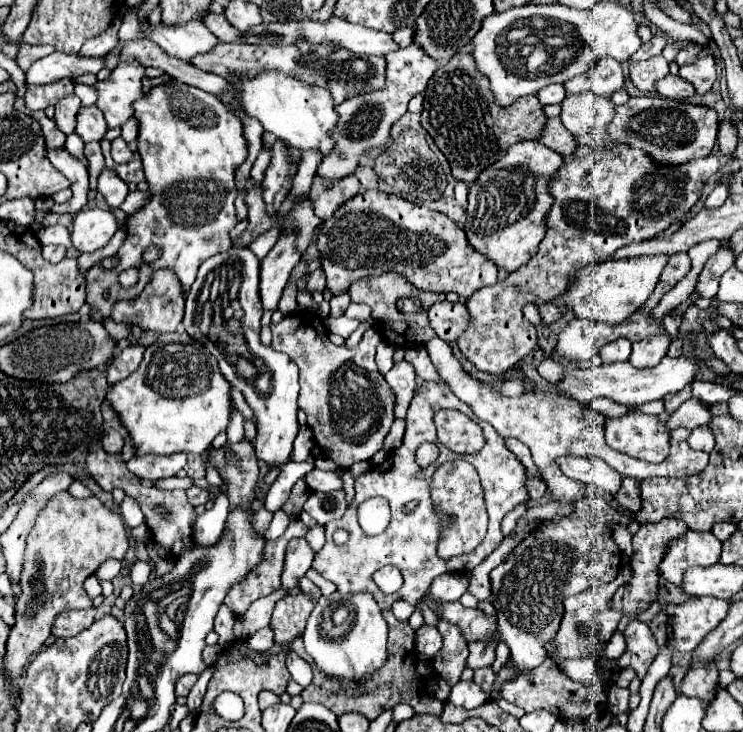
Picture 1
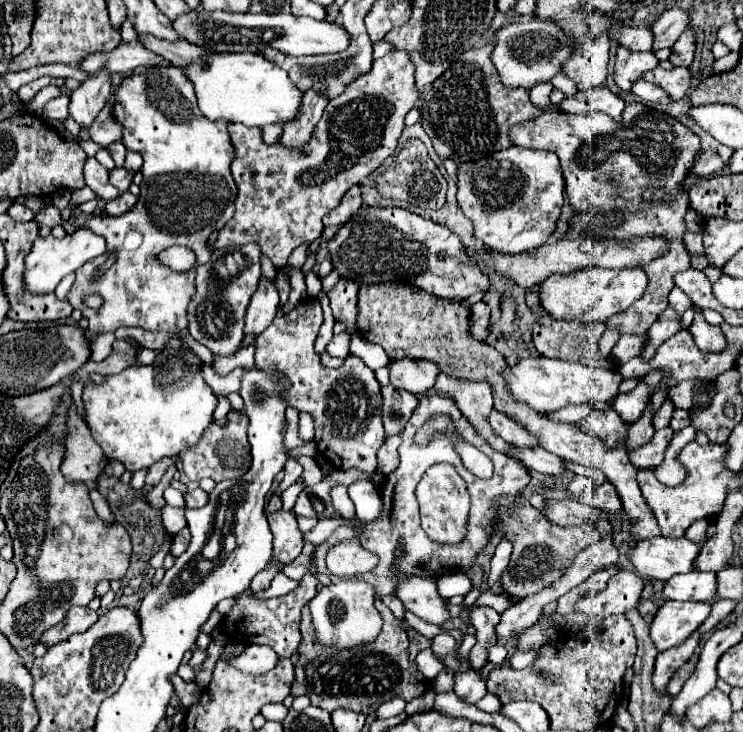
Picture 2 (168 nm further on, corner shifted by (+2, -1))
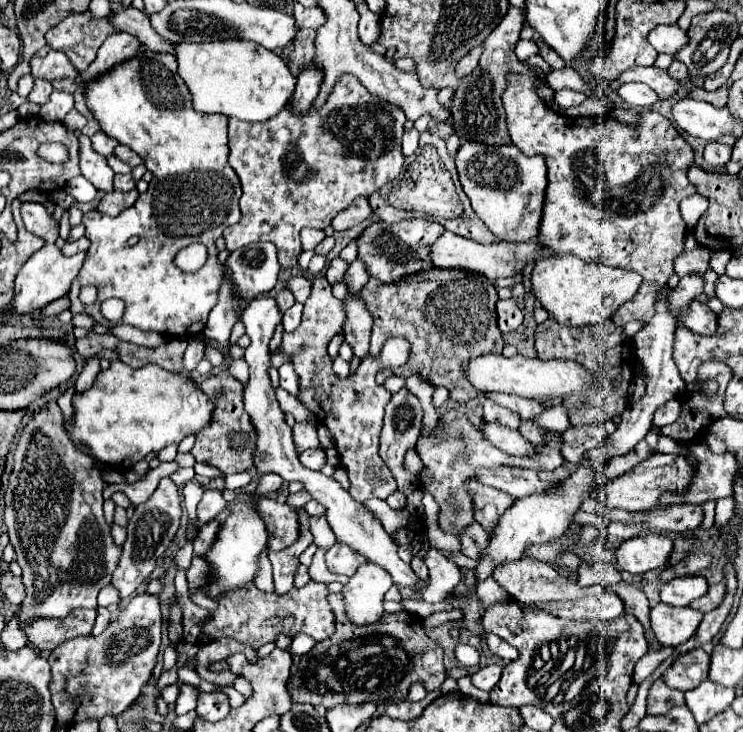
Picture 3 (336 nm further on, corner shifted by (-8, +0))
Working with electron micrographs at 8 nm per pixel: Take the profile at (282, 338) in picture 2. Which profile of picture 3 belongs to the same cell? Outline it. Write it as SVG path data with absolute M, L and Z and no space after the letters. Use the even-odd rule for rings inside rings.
M315 276L313 290L305 302L303 320L295 332L285 332L281 350L291 354L291 362L295 366L295 372L299 374L299 402L303 402L317 416L317 420L333 432L339 460L351 480L349 494L363 504L369 498L387 500L387 496L397 490L395 478L379 458L379 434L383 426L385 406L391 400L391 392L375 382L379 358L364 358L348 379L339 380L333 374L327 344L333 336L343 332L345 320L347 314L343 310L343 302L331 294L331 284L327 282L327 278Z

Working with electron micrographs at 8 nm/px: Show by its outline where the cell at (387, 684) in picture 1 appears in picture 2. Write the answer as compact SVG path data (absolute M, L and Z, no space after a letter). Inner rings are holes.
M375 599L375 607L383 617L383 631L377 645L369 643L365 647L355 647L351 651L335 651L331 647L319 647L313 639L309 609L303 609L301 621L301 645L299 645L299 665L295 667L295 683L291 695L307 695L315 707L335 711L339 707L357 711L361 715L373 715L377 707L393 697L401 697L409 703L411 699L423 697L429 681L419 675L413 655L409 651L411 639L405 621L397 619L381 599Z

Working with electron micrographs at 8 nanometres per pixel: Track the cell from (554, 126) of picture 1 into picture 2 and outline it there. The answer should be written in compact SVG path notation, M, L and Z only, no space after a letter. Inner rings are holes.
M629 103L623 109L621 121L613 121L601 111L593 115L547 111L537 119L515 125L511 139L519 147L543 149L559 157L569 203L575 213L597 215L601 211L609 219L623 219L623 223L611 227L611 231L595 231L593 235L631 239L653 233L669 239L669 251L653 263L643 265L649 277L645 295L605 323L607 329L617 329L619 335L645 335L667 307L667 295L675 287L673 275L691 267L691 255L683 243L683 215L689 207L689 195L679 193L677 185L695 163L701 151L701 137L663 111L655 111L643 103Z

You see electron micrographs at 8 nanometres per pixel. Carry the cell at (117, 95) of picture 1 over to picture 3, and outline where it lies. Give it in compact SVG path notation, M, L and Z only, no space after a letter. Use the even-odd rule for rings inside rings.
M101 130L91 138L91 142L93 142L93 150L97 152L97 154L101 154L101 156L105 156L105 158L109 158L111 154L113 154L113 150L115 150L115 146L117 146L117 142L113 140L113 138L109 138L109 136L105 136Z

